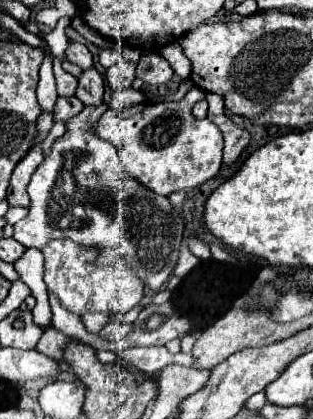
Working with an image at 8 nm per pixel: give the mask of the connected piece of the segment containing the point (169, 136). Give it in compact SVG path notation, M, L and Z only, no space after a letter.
M193 87L185 95L185 99L175 101L175 103L141 103L141 107L133 105L123 111L109 107L101 115L101 119L93 125L93 131L97 133L97 137L101 137L117 147L121 171L125 175L133 177L143 187L151 189L153 193L171 195L175 191L193 189L219 173L221 153L223 153L223 135L217 129L217 125L211 123L209 119L195 119L191 113L191 107L201 99L201 93L203 93L201 89Z

